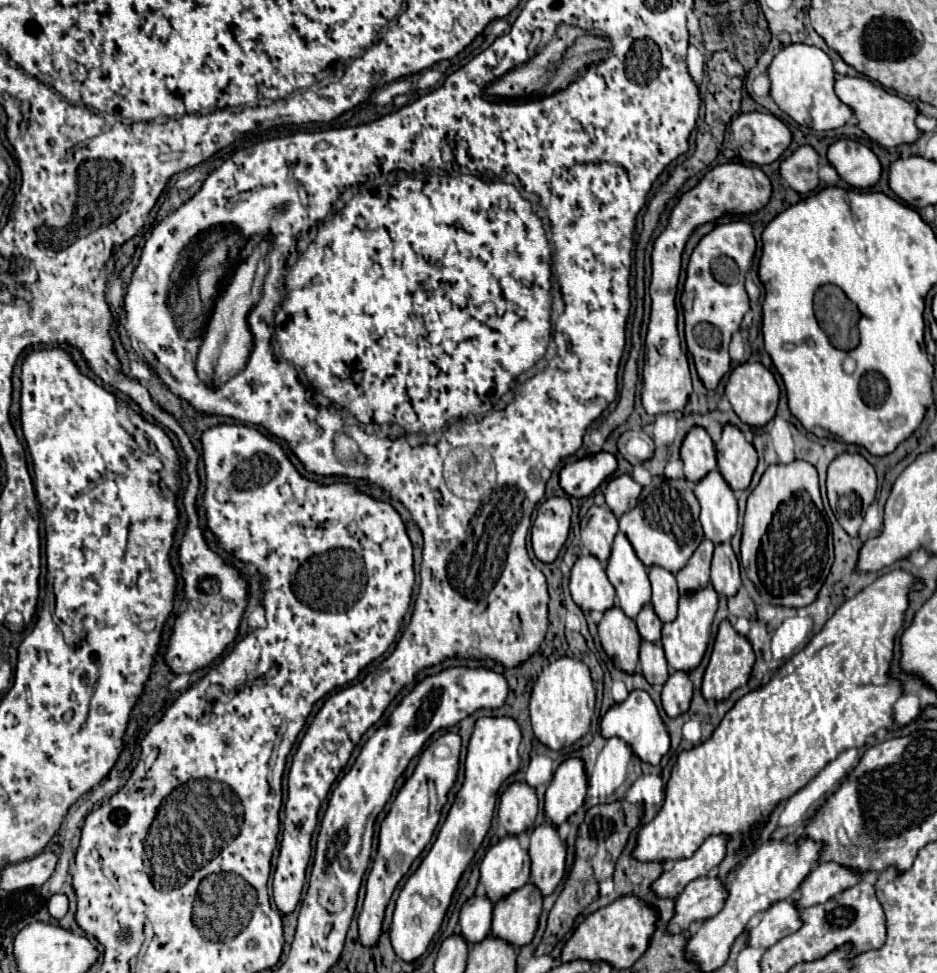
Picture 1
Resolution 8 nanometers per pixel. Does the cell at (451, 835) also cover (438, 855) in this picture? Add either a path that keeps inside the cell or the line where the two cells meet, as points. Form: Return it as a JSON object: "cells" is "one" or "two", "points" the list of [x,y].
{"cells":"one","points":[[447,847]]}

